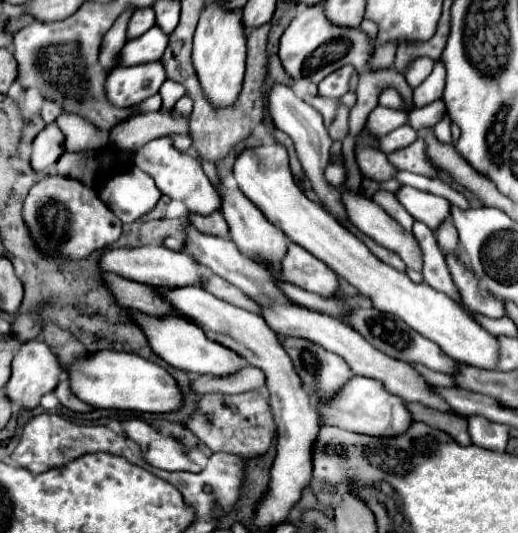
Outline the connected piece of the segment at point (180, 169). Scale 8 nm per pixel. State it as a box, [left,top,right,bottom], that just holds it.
[135,137,221,215]

